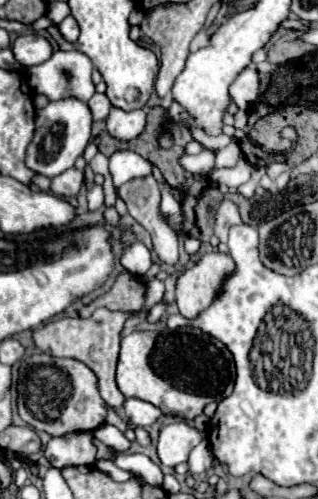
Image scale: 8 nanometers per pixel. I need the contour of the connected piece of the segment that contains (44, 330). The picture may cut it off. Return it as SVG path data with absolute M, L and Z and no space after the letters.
M96 308L92 316L88 318L60 318L54 322L44 324L42 328L36 328L32 332L32 344L50 356L60 356L60 358L76 358L84 362L96 376L98 376L98 388L100 396L110 408L122 406L124 396L116 386L116 364L118 364L118 354L120 354L120 340L122 340L122 328L128 318L132 318L138 312L110 312L106 308Z

